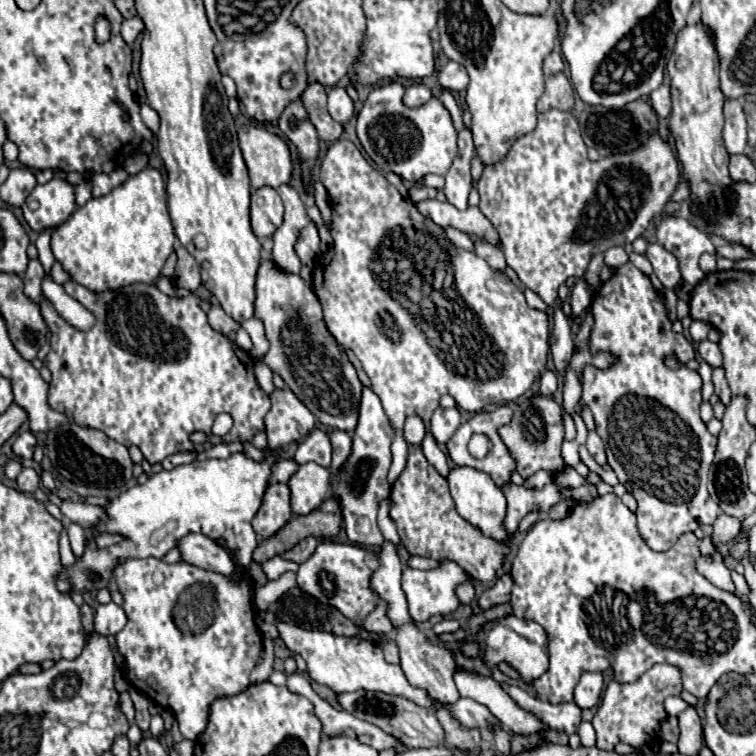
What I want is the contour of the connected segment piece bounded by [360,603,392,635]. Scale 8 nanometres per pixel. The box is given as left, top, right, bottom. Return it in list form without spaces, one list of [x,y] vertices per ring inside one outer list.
[[[380,603],[362,623],[360,627],[368,633],[386,633],[386,635],[392,635],[392,625],[388,623],[388,617],[386,617],[386,611],[384,611],[384,605]]]

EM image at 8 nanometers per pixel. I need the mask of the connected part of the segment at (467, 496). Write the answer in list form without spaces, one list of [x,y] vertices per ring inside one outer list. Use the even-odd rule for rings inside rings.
[[[454,467],[448,475],[448,483],[450,483],[450,495],[456,503],[456,511],[458,511],[460,517],[464,517],[468,523],[478,527],[486,537],[490,537],[498,543],[508,543],[510,541],[512,535],[504,527],[506,499],[488,475],[484,475],[482,471],[470,469],[470,467]]]

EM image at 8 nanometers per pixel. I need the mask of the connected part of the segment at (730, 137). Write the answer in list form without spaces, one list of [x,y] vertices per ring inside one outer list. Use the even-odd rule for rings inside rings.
[[[730,99],[724,105],[724,145],[730,155],[740,155],[746,149],[746,117],[742,111],[740,101]]]

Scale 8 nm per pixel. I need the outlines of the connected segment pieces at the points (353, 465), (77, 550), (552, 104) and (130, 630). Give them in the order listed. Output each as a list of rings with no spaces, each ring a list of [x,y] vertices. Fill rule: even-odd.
[[[364,387],[364,391],[362,391],[360,419],[358,419],[356,431],[352,433],[352,441],[354,441],[352,455],[348,457],[348,463],[342,467],[340,475],[334,477],[332,489],[334,489],[334,495],[338,495],[340,505],[342,505],[344,529],[348,533],[348,539],[358,545],[376,549],[384,539],[376,525],[376,509],[378,509],[378,503],[390,495],[390,485],[386,481],[386,473],[388,473],[390,461],[392,461],[390,445],[394,441],[394,427],[390,425],[390,419],[384,413],[380,399],[368,387]]]
[[[70,525],[68,527],[68,537],[70,537],[70,545],[72,545],[72,553],[76,559],[80,559],[84,555],[84,529],[78,525]]]
[[[564,73],[550,75],[546,79],[546,91],[538,99],[538,105],[536,105],[538,113],[544,113],[548,109],[568,111],[568,109],[572,109],[572,105],[574,105],[574,91],[572,91],[568,77]]]
[[[154,557],[128,559],[124,565],[114,569],[108,583],[108,589],[118,589],[124,597],[122,609],[128,617],[128,623],[115,638],[118,651],[126,663],[128,681],[154,703],[170,709],[180,725],[180,733],[190,741],[204,731],[208,707],[216,697],[238,695],[250,685],[250,671],[262,653],[262,637],[254,623],[252,587],[242,579],[244,567],[236,559],[234,565],[234,573],[228,577],[192,567],[184,561],[168,564]],[[172,625],[178,627],[180,635],[172,635]]]

